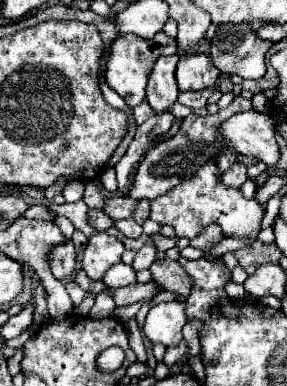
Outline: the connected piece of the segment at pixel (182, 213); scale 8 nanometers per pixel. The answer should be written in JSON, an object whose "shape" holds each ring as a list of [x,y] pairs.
{"shape":[[[205,162],[193,180],[183,180],[175,190],[169,190],[167,196],[159,196],[151,200],[149,218],[159,224],[169,224],[175,228],[179,238],[195,238],[204,227],[219,224],[223,234],[233,238],[249,238],[249,244],[257,240],[259,224],[263,220],[263,208],[257,200],[245,200],[241,190],[231,190],[231,186],[223,186],[217,162]]]}

